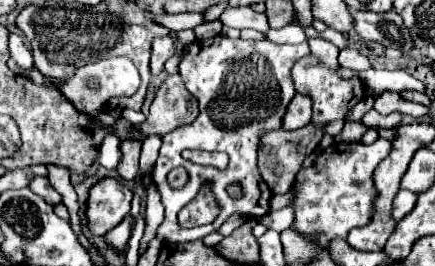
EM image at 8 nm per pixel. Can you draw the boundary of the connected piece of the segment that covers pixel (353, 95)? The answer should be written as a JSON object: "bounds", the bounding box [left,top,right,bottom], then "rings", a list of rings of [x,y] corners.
{"bounds":[292,37,364,127],"rings":[[[314,37],[308,39],[310,45],[310,55],[300,59],[294,67],[292,67],[292,81],[298,93],[308,95],[314,101],[314,109],[312,109],[312,125],[316,127],[324,127],[326,123],[334,121],[334,119],[342,119],[350,107],[358,101],[364,99],[364,83],[358,77],[350,77],[350,79],[342,79],[340,77],[340,63],[338,63],[338,53],[340,47],[336,47],[334,43],[322,39],[322,37]]]}

